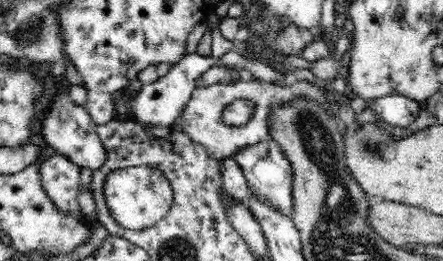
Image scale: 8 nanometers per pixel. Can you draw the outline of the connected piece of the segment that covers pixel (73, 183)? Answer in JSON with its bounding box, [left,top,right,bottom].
[38,154,82,216]

